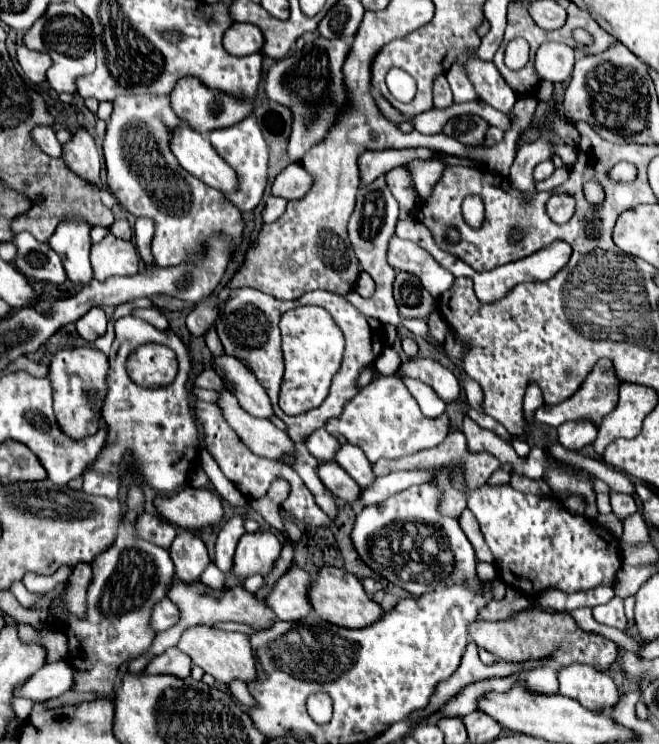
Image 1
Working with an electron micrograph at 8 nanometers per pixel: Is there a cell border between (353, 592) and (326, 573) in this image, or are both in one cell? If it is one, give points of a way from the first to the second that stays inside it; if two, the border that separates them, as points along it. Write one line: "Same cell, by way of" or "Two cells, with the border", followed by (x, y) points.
Same cell, by way of (343, 590)

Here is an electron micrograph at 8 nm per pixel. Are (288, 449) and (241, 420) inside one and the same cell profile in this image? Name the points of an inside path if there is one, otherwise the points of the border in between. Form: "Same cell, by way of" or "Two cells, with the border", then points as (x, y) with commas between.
Same cell, by way of (270, 436)

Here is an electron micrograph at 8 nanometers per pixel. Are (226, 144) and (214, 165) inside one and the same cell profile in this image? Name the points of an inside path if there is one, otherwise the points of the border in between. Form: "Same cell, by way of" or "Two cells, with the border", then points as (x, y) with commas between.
Two cells, with the border (208, 136), (215, 151), (219, 153), (239, 176), (240, 185), (237, 192), (226, 196)

